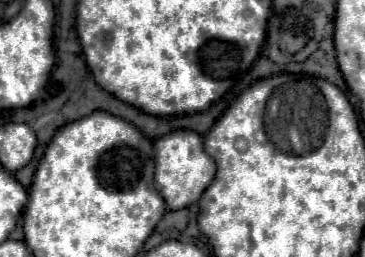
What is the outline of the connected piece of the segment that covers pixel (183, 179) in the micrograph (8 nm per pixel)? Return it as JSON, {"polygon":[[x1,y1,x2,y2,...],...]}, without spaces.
{"polygon":[[176,129,154,143,154,161,156,161,156,171,154,171,154,183,158,193,164,197,168,209,184,209,190,207,200,199,204,189,210,185,216,173,216,163,214,159,204,151,202,147,202,137,196,131,190,129]]}

